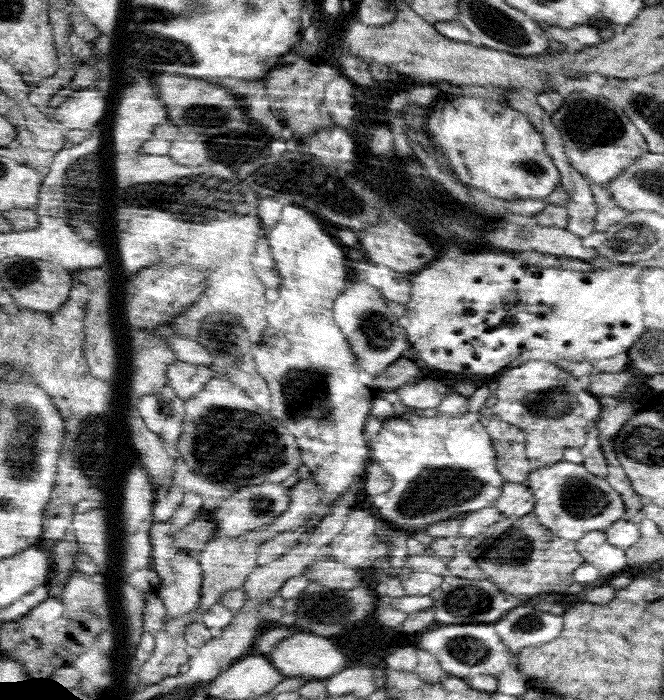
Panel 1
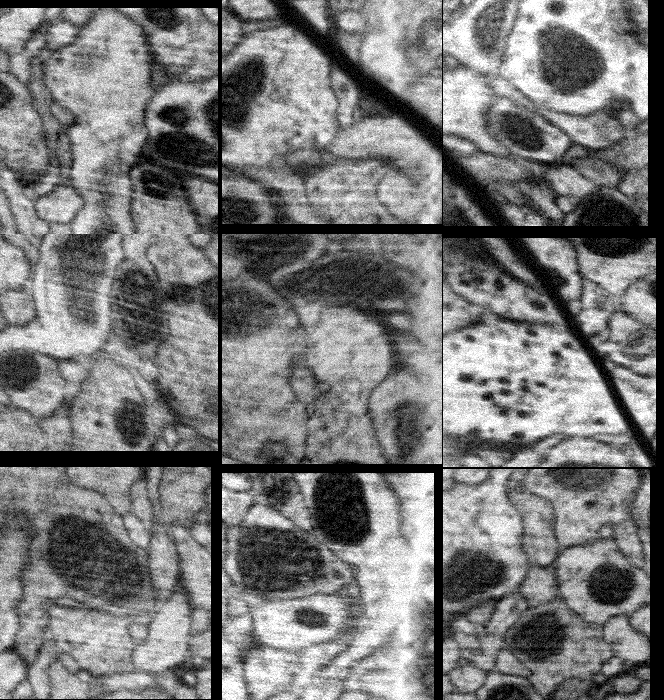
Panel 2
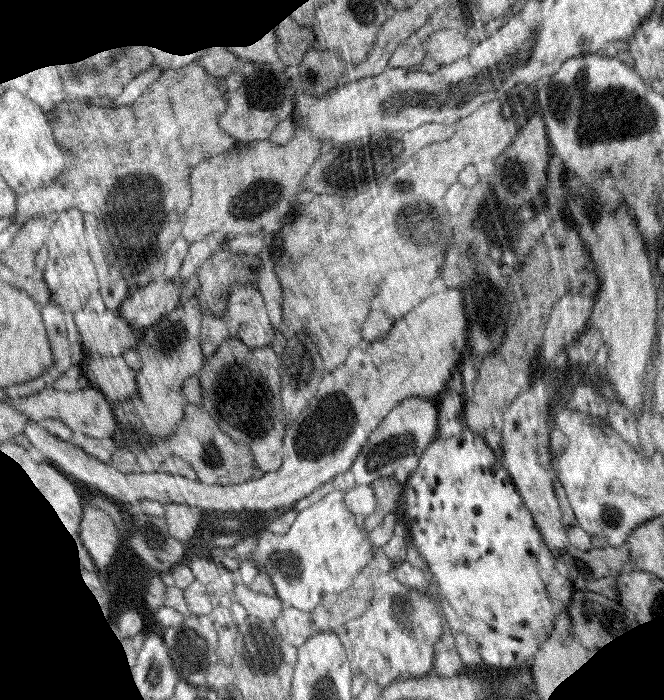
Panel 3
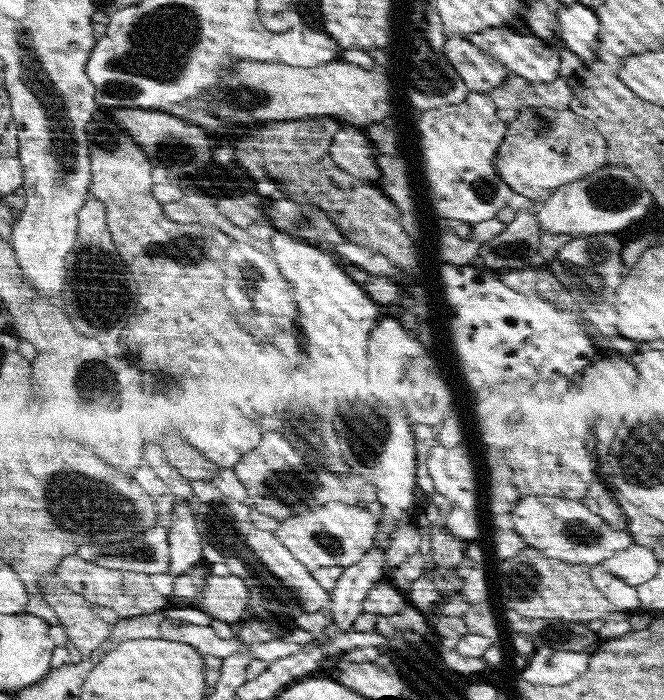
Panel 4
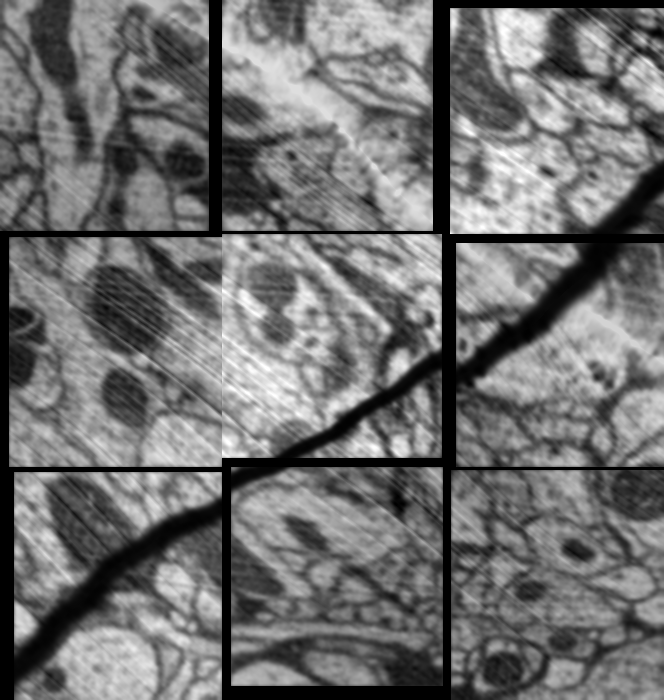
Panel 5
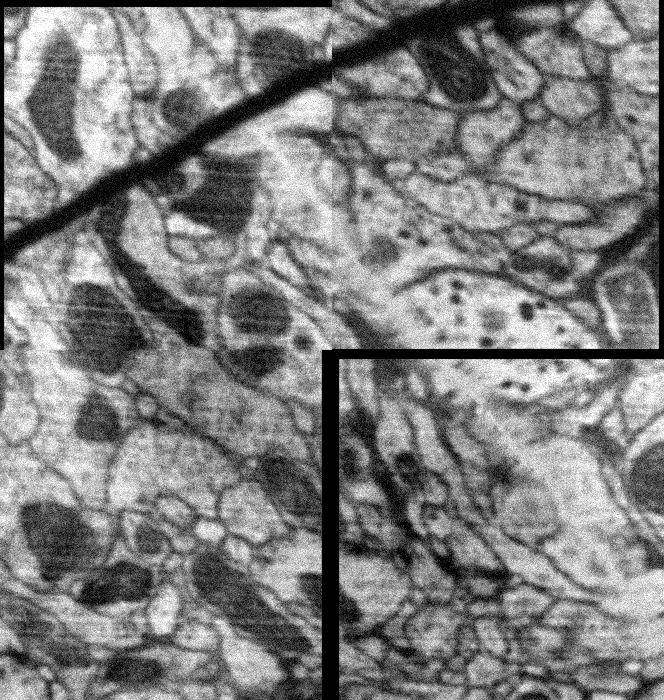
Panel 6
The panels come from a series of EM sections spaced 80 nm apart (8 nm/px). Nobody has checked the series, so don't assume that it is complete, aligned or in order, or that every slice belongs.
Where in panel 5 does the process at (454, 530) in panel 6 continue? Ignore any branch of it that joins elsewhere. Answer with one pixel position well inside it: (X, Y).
(461, 503)

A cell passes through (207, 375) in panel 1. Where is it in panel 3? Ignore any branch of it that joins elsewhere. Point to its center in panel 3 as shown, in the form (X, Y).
(248, 319)

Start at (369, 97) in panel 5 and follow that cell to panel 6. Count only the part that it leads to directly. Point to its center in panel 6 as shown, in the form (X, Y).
(281, 41)

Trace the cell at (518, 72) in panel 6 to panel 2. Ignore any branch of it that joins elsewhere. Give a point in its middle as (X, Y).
(526, 134)

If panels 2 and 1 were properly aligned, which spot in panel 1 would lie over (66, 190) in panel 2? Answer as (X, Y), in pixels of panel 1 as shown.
(80, 101)

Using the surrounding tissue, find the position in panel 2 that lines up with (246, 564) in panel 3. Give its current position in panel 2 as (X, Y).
(453, 617)

